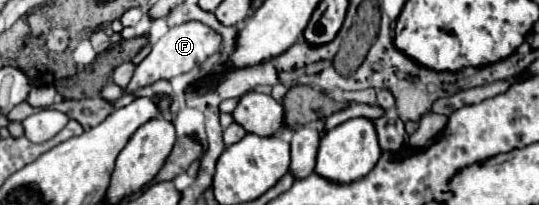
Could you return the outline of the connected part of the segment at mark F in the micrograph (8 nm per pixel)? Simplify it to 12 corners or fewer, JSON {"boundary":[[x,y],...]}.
{"boundary":[[173,26],[135,68],[127,92],[199,68],[221,34]]}

